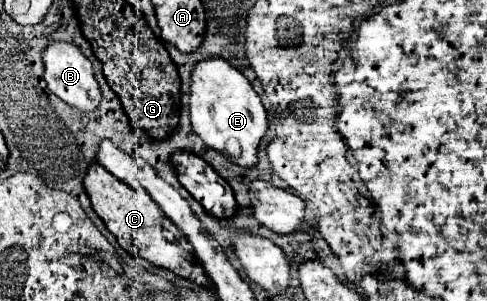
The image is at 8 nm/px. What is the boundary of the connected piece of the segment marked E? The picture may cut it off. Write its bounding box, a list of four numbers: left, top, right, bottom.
[190,57,268,167]

